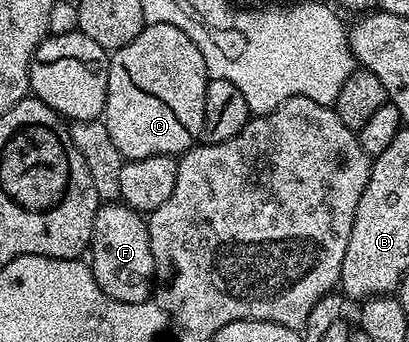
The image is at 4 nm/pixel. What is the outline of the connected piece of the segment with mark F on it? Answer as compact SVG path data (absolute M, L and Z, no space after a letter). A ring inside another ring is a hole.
M107 201L95 214L89 248L89 266L97 285L113 301L146 303L152 298L155 285L155 262L149 245L147 219L122 201Z

